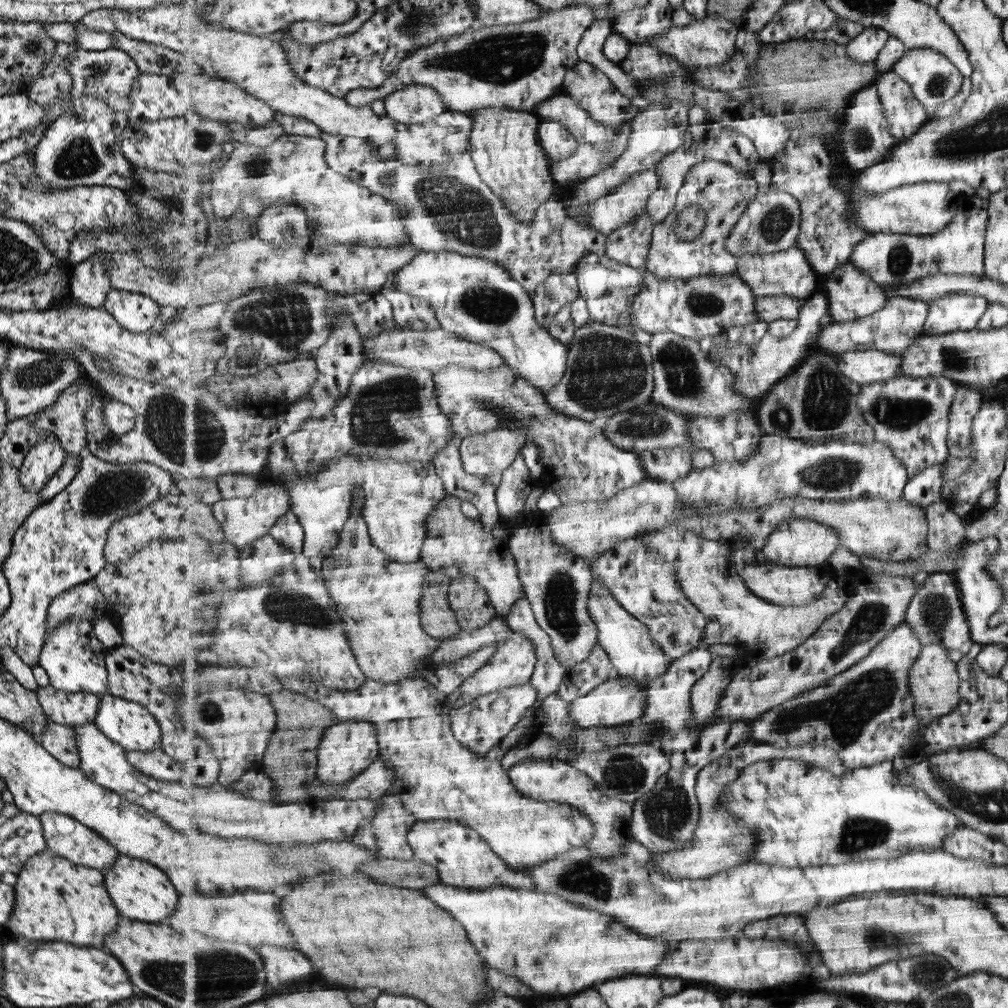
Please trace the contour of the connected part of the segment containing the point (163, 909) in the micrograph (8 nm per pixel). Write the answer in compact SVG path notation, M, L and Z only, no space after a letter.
M117 855L113 864L102 871L102 882L119 916L137 922L166 924L179 900L179 894L161 870L127 855Z

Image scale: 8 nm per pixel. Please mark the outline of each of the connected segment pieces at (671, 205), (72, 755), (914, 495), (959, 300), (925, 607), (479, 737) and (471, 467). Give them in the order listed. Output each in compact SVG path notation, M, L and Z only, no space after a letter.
M717 122L691 125L684 138L684 146L665 156L655 168L661 177L661 186L657 192L652 194L648 202L648 210L656 225L661 224L669 214L673 213L678 201L678 192L684 185L684 180L691 168L707 160L725 162L749 175L763 161L763 158L750 138L735 132L732 128Z
M53 722L48 723L45 732L38 741L53 758L68 767L78 768L79 757L76 747L76 738L72 728L61 726Z
M946 464L938 465L919 472L919 475L909 480L904 490L905 500L923 507L941 502L942 491L946 485L945 474L943 474Z
M949 293L929 303L924 335L944 335L977 329L989 301L973 293Z
M932 573L925 584L916 592L910 602L906 623L913 629L923 645L941 644L946 649L967 654L973 646L972 628L970 627L964 602L955 574Z
M523 684L517 687L496 691L477 698L476 701L464 707L452 709L452 731L461 744L464 744L475 754L494 754L501 746L502 740L513 732L528 710L536 705L539 692L533 684Z
M497 428L493 432L467 436L461 440L460 456L467 474L491 480L498 488L503 474L522 453L529 430Z

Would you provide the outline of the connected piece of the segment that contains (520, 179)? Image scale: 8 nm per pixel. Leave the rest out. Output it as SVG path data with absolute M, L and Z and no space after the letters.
M511 107L480 108L470 112L474 125L469 135L469 151L483 179L505 202L511 214L524 223L532 223L542 204L552 200L556 180L552 175L551 160L540 145L538 128L542 119L534 112Z

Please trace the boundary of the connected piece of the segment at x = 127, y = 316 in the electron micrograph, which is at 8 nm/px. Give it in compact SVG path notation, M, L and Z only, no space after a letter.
M109 289L102 307L125 330L135 333L149 333L157 317L161 317L162 305L153 302L148 296Z

